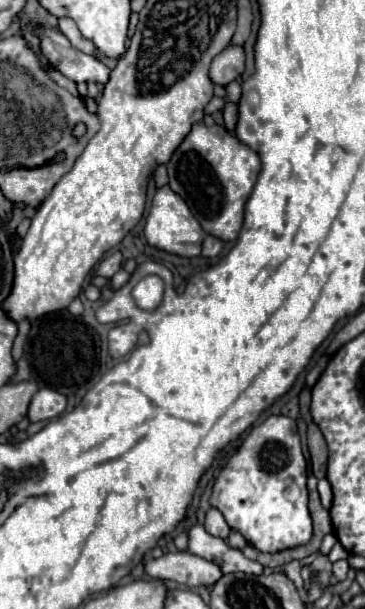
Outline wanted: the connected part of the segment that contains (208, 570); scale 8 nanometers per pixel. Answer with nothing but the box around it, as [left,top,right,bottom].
[145,551,223,589]

